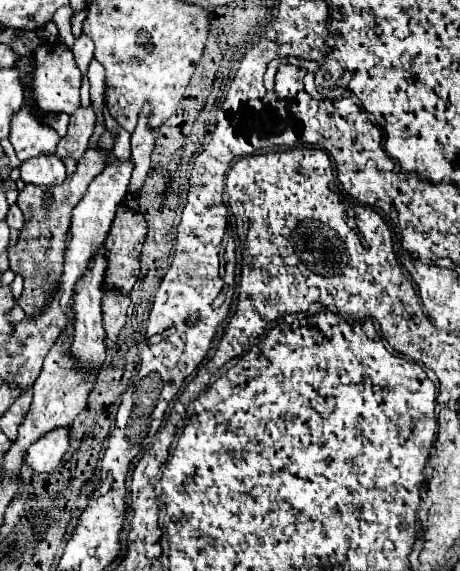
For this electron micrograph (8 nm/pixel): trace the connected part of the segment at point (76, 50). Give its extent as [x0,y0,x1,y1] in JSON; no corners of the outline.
[72,33,94,73]

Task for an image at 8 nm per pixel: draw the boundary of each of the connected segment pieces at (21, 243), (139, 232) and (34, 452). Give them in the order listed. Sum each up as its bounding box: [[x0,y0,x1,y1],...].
[[8,131,116,317],[104,205,148,293],[26,427,70,473]]

